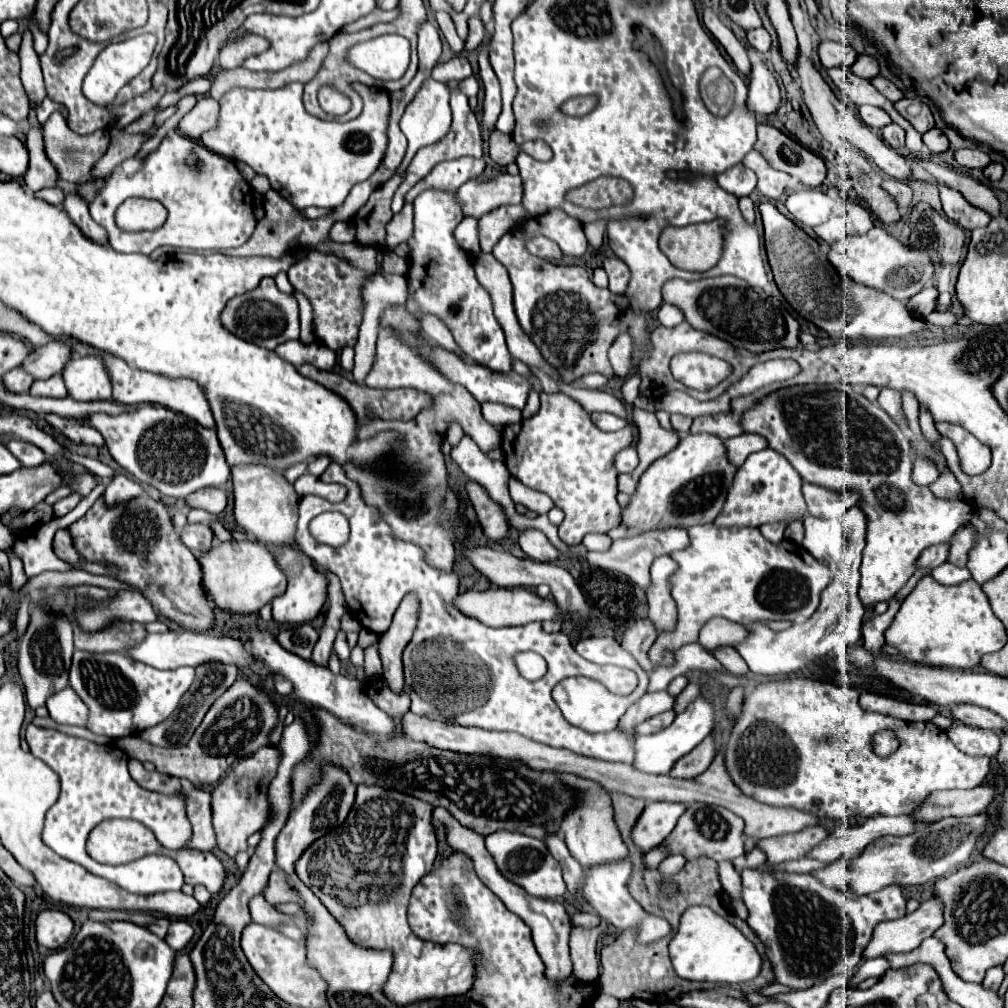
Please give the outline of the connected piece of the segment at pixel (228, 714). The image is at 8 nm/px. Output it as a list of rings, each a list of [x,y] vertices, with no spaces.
[[[237,680],[205,714],[201,726],[195,730],[187,746],[163,748],[141,740],[138,734],[121,738],[116,746],[129,758],[151,762],[161,774],[179,776],[187,780],[221,780],[239,758],[251,756],[263,746],[271,746],[271,732],[279,724],[279,714],[269,696],[247,680]]]

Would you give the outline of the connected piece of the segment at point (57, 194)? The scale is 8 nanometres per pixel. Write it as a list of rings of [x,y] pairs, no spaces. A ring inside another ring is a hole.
[[[44,188],[40,191],[36,192],[35,195],[38,198],[45,200],[45,202],[49,202],[49,204],[53,204],[53,206],[59,206],[61,202],[63,202],[63,190],[61,188]]]

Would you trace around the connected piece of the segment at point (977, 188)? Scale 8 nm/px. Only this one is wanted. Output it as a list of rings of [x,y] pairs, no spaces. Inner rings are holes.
[[[905,156],[905,160],[909,160],[913,166],[921,166],[923,170],[927,170],[939,184],[945,184],[945,186],[961,192],[967,202],[971,202],[977,208],[985,208],[985,212],[989,212],[993,218],[999,214],[999,200],[993,196],[993,190],[989,186],[977,182],[969,174],[959,174],[947,166],[939,166],[929,160],[919,160],[915,156]]]

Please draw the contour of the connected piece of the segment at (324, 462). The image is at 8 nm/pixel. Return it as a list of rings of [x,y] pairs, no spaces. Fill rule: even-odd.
[[[317,456],[315,460],[309,462],[309,472],[315,474],[315,476],[321,476],[323,470],[325,470],[329,464],[331,464],[331,458],[327,458],[327,456]]]

